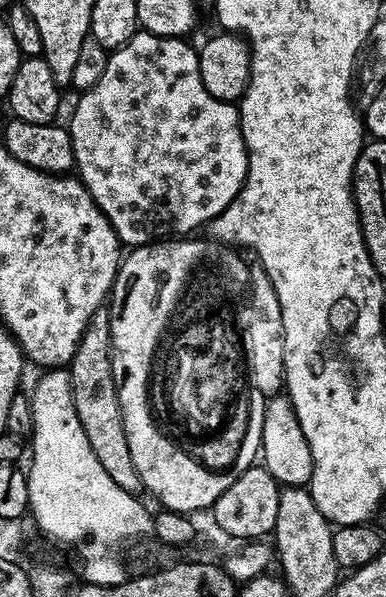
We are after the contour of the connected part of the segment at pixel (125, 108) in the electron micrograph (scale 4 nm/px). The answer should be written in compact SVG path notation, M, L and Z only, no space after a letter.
M143 30L132 33L129 40L120 45L109 55L102 74L89 88L79 93L80 101L72 112L72 121L66 127L72 139L72 149L76 159L74 168L78 178L86 186L86 190L94 198L94 202L106 214L110 226L116 231L121 245L139 246L151 244L161 238L184 238L195 230L199 224L207 225L214 217L220 216L230 206L230 202L240 193L240 187L248 173L248 151L240 129L240 110L235 103L219 100L206 90L200 73L200 58L195 47L188 45L187 39L178 36L159 36Z

